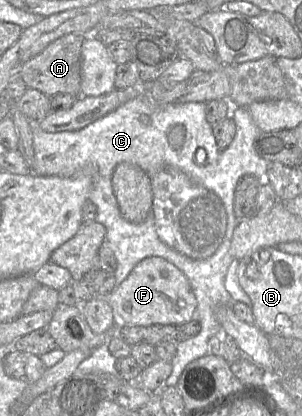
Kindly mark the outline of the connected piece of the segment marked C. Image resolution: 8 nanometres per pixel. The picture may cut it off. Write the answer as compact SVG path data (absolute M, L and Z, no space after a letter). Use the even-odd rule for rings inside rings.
M145 87L143 94L79 130L49 132L43 130L37 123L32 123L35 159L33 166L30 167L31 173L43 176L91 177L92 186L88 201L96 206L96 221L106 228L103 243L110 247L116 257L117 267L114 276L117 286L128 277L140 261L153 256L171 262L189 280L197 300L195 318L192 320L198 320L201 329L197 335L176 344L173 369L166 386L176 386L189 363L209 354L208 340L214 334L221 333L215 310L220 305L231 305L233 302L225 288L225 276L234 259L231 254L231 241L235 227L239 223L234 211L237 183L243 175L257 177L260 185L268 182L266 174L268 162L258 155L254 145L262 131L252 119L249 109L232 108L230 117L236 125L236 134L228 147L221 148L216 142L212 125L206 119L205 106L206 104L201 102L158 105L151 96L151 91L147 92ZM121 162L136 164L149 178L166 169L179 170L193 182L216 193L227 213L226 233L216 252L206 259L193 259L161 241L152 214L139 224L123 218L112 186L114 169Z

